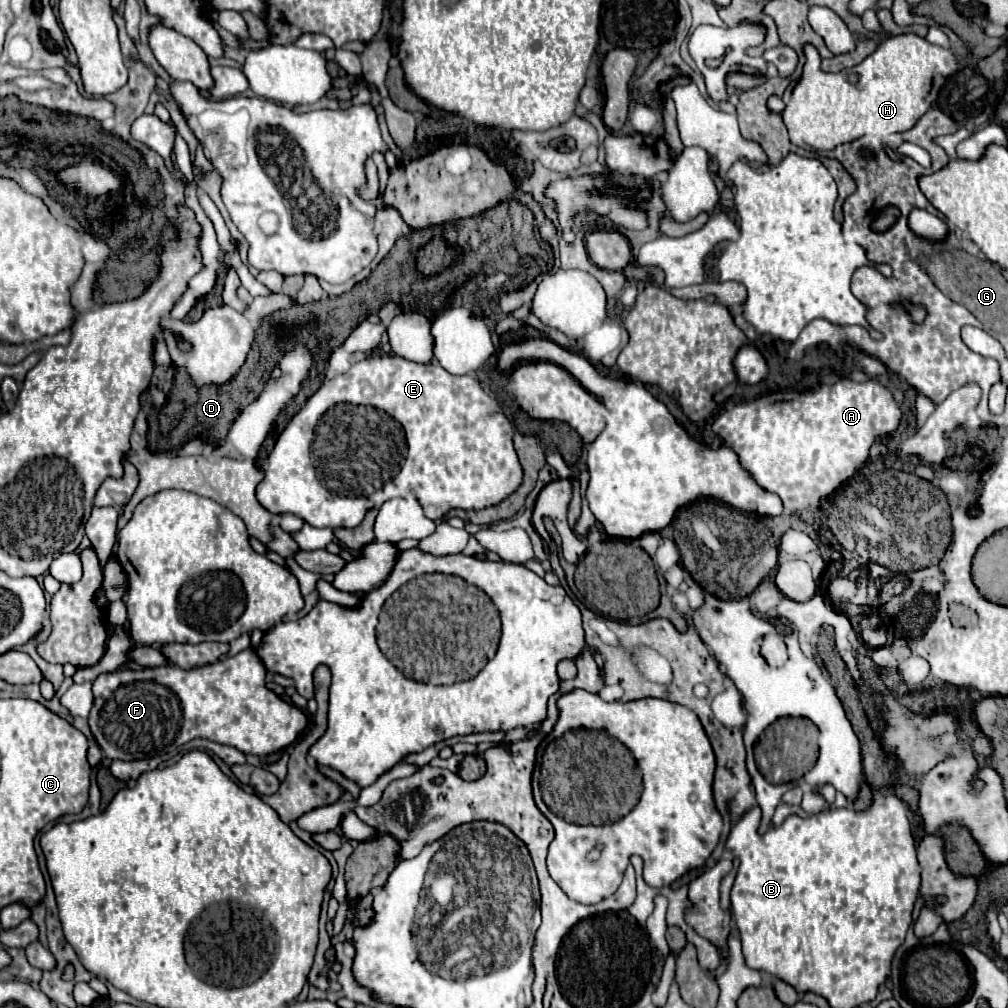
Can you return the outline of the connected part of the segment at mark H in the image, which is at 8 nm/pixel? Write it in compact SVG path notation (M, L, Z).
M916 34L886 38L864 62L838 74L824 72L820 62L818 50L812 44L804 44L802 76L792 90L792 104L802 120L802 138L812 150L832 150L864 134L910 130L932 104L930 90L934 78L938 74L946 78L958 70L952 50L930 44Z

